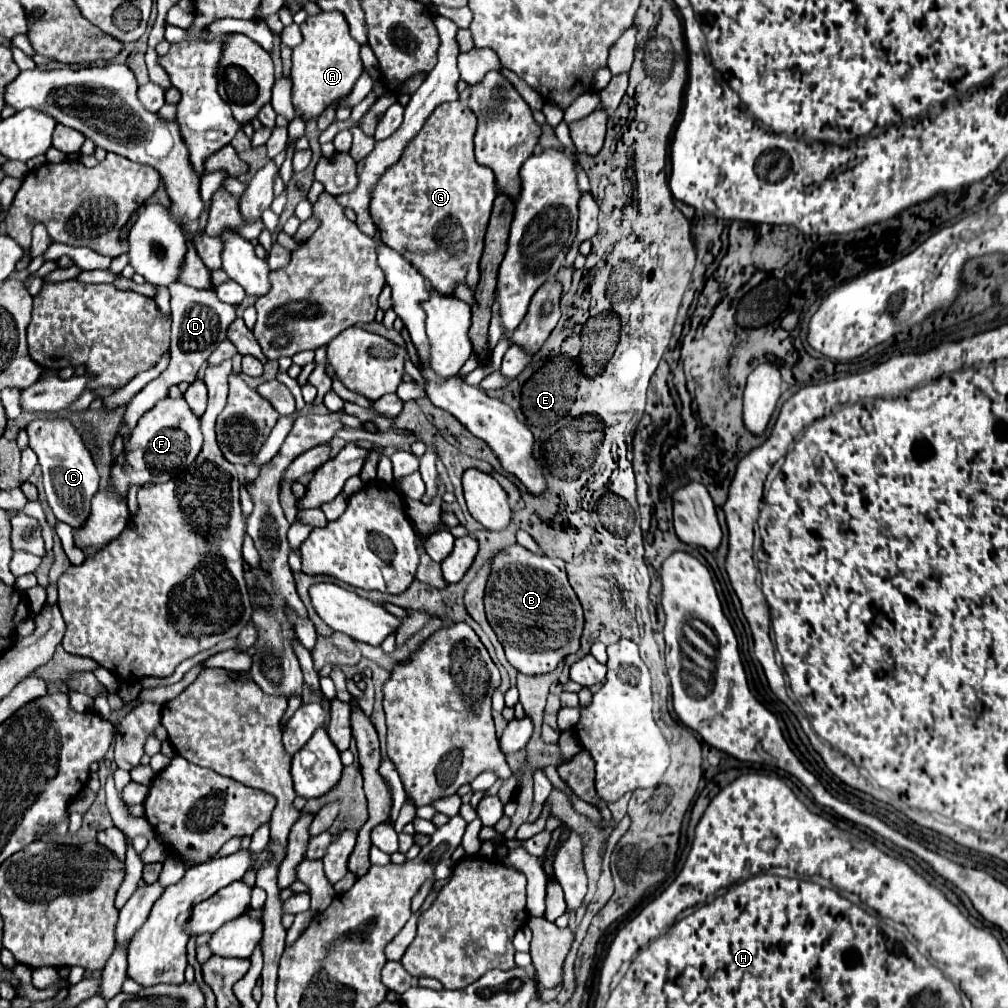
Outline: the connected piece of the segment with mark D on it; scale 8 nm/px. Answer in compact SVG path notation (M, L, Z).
M173 283L173 285L169 285L169 293L171 293L171 315L173 315L173 325L171 325L171 363L161 373L161 377L157 377L149 385L145 385L133 397L133 401L129 403L127 411L123 415L129 429L159 399L167 397L167 389L171 385L179 385L181 381L191 383L197 377L199 367L215 351L215 345L219 345L225 339L225 331L227 331L229 323L235 319L235 307L219 301L213 291L199 291L199 289L191 289L191 287L183 285L183 283Z

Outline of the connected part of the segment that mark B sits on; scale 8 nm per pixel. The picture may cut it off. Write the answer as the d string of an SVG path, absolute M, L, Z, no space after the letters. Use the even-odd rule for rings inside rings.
M511 545L503 549L493 559L493 571L485 591L485 611L491 627L495 629L499 641L505 647L507 661L525 675L543 675L557 669L561 661L581 649L583 635L583 607L567 579L565 561L551 559L547 555L535 555L521 545Z

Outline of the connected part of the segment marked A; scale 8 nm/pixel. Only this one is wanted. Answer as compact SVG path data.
M321 11L309 15L301 25L303 43L293 49L293 105L303 119L319 117L331 103L349 95L355 81L363 73L363 63L359 59L361 45L349 35L347 21L339 11Z

